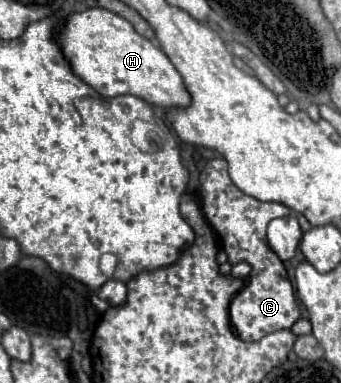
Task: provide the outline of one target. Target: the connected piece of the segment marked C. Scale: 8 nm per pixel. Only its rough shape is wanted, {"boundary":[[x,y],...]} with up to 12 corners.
{"boundary":[[224,159],[200,173],[228,263],[252,271],[230,305],[242,341],[300,319],[266,227],[292,213],[242,193]]}

